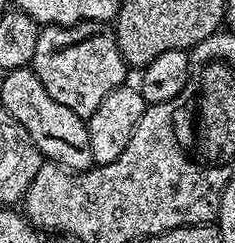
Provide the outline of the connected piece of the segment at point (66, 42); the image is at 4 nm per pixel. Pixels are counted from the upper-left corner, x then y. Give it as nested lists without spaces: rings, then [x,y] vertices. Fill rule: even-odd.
[[[80,21],[77,25],[44,26],[39,35],[39,44],[35,47],[31,68],[39,83],[47,87],[47,95],[51,95],[55,103],[63,103],[63,107],[71,107],[75,115],[86,119],[93,114],[95,107],[99,107],[99,103],[103,103],[103,99],[107,99],[107,95],[111,95],[111,91],[115,91],[115,87],[126,84],[127,81],[125,77],[127,66],[120,53],[114,26],[104,21]]]

